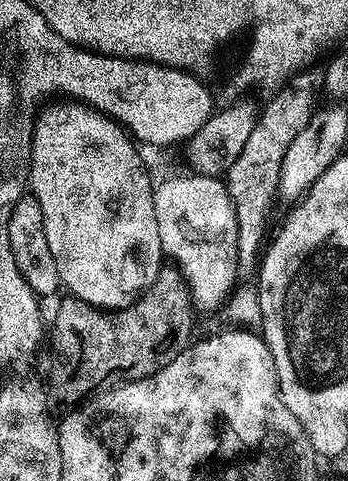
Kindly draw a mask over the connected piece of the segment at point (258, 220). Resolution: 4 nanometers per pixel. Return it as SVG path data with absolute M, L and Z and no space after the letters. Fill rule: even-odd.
M316 67L295 73L289 81L280 86L271 96L273 98L265 103L264 110L259 110L254 131L250 131L250 139L246 139L238 160L231 165L226 175L228 194L234 203L238 219L238 261L241 266L257 260L262 247L260 243L268 225L268 215L272 211L272 203L276 203L278 199L278 175L282 175L282 158L290 148L291 141L304 130L306 123L310 123L310 119L316 114L322 101L323 87L323 72Z

